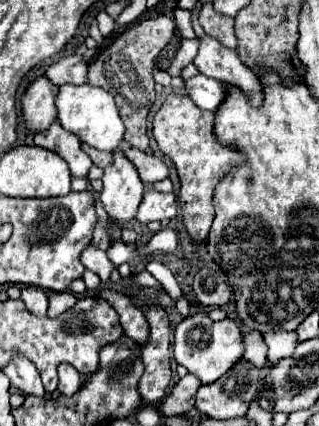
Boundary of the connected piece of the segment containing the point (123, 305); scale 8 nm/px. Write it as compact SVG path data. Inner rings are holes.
M102 289L96 295L106 299L118 311L126 337L132 337L138 343L148 339L148 323L144 319L144 313L140 309L136 309L124 293L118 293L118 291L112 291L112 289Z

